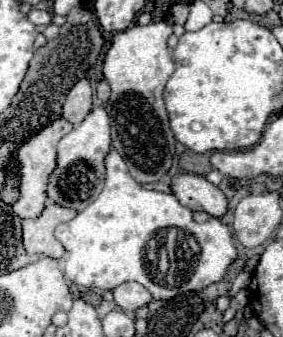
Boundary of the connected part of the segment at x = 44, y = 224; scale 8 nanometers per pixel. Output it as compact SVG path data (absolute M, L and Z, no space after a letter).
M49 204L35 220L23 220L23 244L29 254L43 254L49 258L63 256L63 244L55 240L55 228L61 222L75 218L77 212L59 204Z

